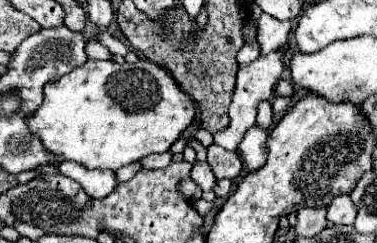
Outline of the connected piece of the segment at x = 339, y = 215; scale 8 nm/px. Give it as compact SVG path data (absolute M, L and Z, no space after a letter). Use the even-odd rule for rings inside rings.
M339 195L333 199L333 203L327 207L327 219L331 223L339 225L353 225L355 223L355 205L349 195Z

